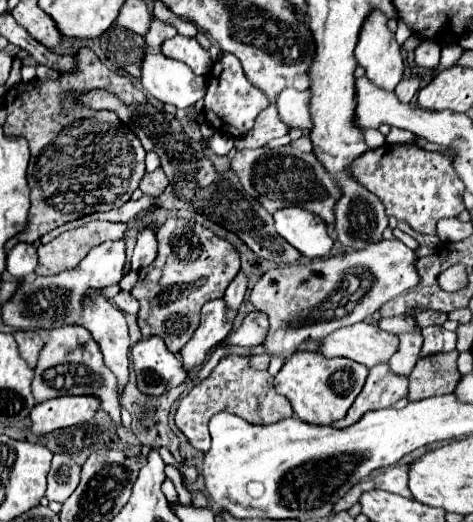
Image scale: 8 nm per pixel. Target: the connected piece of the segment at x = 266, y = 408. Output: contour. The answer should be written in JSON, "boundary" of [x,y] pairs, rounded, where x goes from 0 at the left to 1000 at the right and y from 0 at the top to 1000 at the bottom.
{"boundary":[[[482,678],[465,690],[465,697],[448,709],[448,716],[410,739],[385,766],[372,789],[372,820],[397,839],[397,847],[423,862],[440,866],[444,858],[444,831],[440,808],[461,789],[486,789],[507,797],[529,812],[579,812],[609,797],[617,797],[617,778],[609,766],[579,747],[579,720],[567,713],[545,713],[529,701],[529,682]]]}

